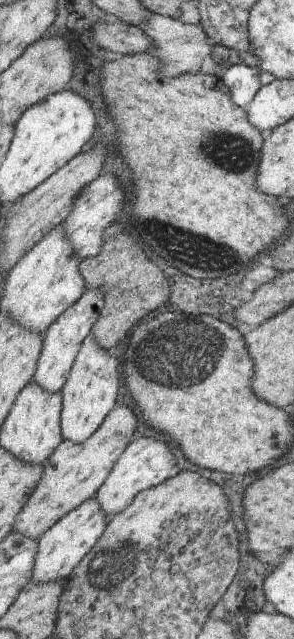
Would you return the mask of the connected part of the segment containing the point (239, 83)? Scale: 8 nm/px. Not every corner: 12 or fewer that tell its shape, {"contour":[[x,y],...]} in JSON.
{"contour":[[232,66],[222,80],[232,101],[249,106],[258,91],[260,66]]}

